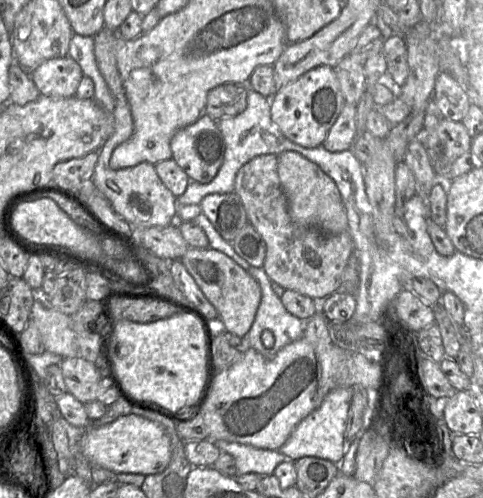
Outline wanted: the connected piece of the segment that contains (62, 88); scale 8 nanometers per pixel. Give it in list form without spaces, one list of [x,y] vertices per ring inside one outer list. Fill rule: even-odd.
[[[69,55],[49,59],[29,74],[41,95],[61,98],[75,96],[84,76],[80,65]]]

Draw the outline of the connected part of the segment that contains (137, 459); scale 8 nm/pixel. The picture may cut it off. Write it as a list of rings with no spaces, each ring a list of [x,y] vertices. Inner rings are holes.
[[[136,414],[120,416],[104,426],[86,428],[81,450],[91,465],[118,473],[160,473],[171,459],[171,442],[163,427]]]

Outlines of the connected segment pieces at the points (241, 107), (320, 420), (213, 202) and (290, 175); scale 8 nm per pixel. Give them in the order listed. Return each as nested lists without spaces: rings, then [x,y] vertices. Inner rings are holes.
[[[234,83],[214,87],[207,94],[204,113],[218,121],[243,112],[247,106],[248,89],[247,84]]]
[[[350,387],[332,389],[325,396],[320,406],[295,427],[287,441],[279,448],[279,451],[293,461],[305,456],[330,460],[338,464],[339,473],[353,476],[356,466],[355,458],[360,440],[353,440],[350,443],[349,450],[344,455],[345,430],[353,393],[354,389]]]
[[[235,192],[208,194],[199,204],[201,212],[227,242],[232,242],[248,223],[241,199]]]
[[[284,151],[278,155],[277,173],[288,201],[290,217],[295,223],[326,234],[348,231],[348,218],[339,189],[318,165],[297,152]]]

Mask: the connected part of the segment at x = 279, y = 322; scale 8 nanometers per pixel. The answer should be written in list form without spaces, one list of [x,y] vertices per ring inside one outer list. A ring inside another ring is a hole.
[[[250,266],[248,273],[257,280],[261,288],[261,301],[250,330],[246,334],[249,346],[266,358],[273,358],[285,345],[298,340],[304,334],[305,320],[287,311],[281,298],[271,287],[271,280],[263,267]],[[264,330],[270,330],[275,337],[272,348],[266,348],[261,340]]]

